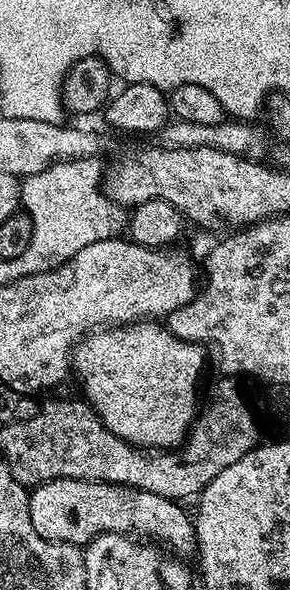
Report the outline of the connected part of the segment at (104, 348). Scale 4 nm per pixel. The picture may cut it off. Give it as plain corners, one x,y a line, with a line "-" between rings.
141,320
101,328
83,338
72,351
71,369
84,389
83,401
91,406
102,424
122,440
142,450
171,450
188,436
202,402
200,377
204,374
205,347
187,342
169,332
167,325
156,320

